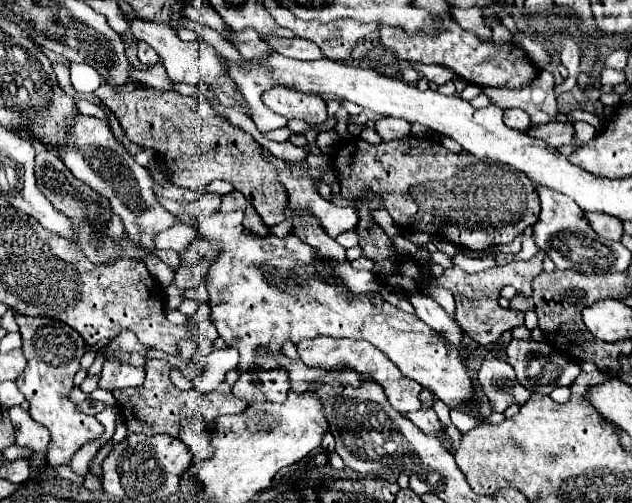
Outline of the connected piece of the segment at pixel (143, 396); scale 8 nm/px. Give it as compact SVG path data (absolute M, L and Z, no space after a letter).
M151 360L147 366L147 378L145 384L139 388L125 388L125 390L113 390L113 396L119 402L121 414L127 422L129 432L145 432L145 434L169 434L169 436L179 436L179 424L177 420L183 416L193 416L193 412L199 412L211 428L213 420L223 414L239 414L247 408L247 402L241 398L235 398L231 394L231 388L227 384L221 384L209 394L201 394L197 390L179 390L173 386L169 378L171 366L167 360Z

